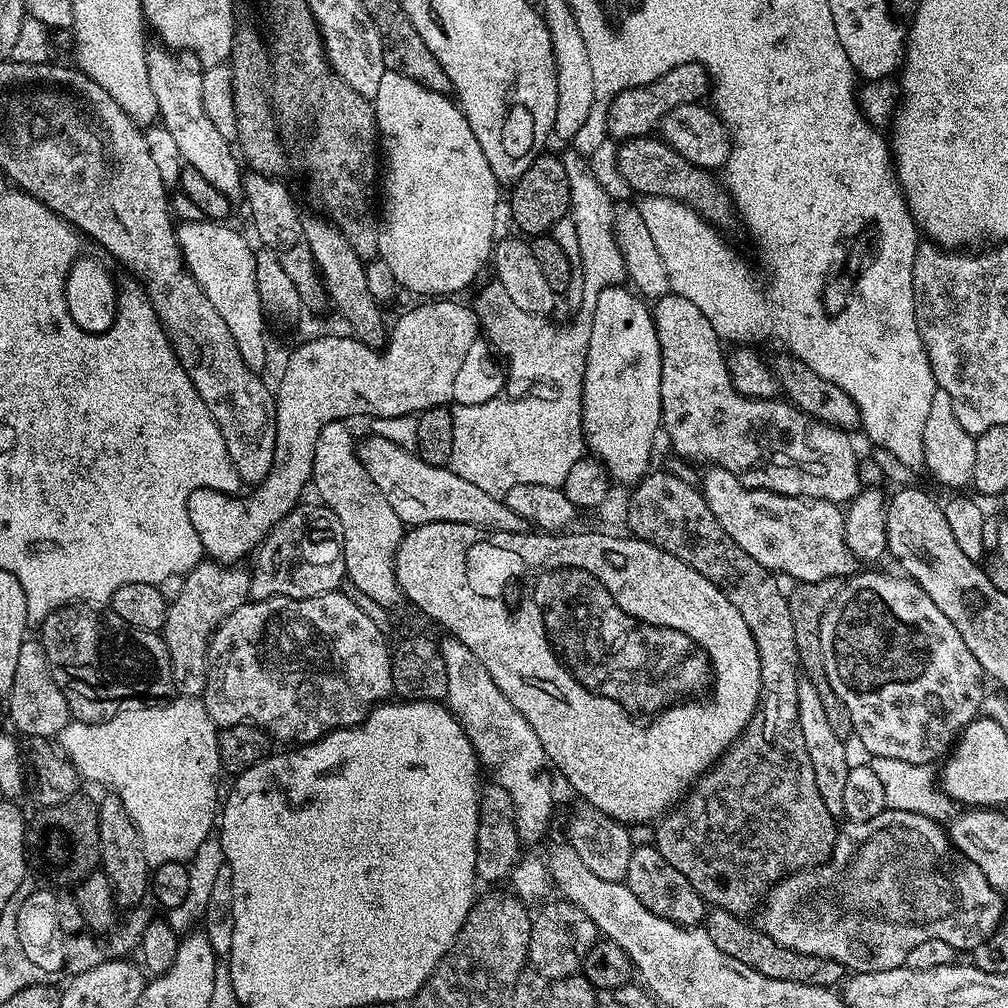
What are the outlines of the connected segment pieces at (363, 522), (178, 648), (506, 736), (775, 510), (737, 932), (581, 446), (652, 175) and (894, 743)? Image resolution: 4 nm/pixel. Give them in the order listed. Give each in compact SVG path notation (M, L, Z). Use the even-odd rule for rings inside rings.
M343 420L334 421L322 429L318 435L318 442L314 451L314 464L311 478L311 487L316 487L319 503L336 515L338 522L344 531L344 570L347 579L359 591L361 597L372 599L389 610L395 609L396 603L401 603L402 593L396 581L396 551L400 545L400 539L404 537L406 525L394 514L390 502L382 498L382 490L366 474L366 466L362 466L357 441L352 441L352 432L349 425Z
M201 562L183 577L180 589L176 597L171 597L166 622L162 629L162 635L166 642L166 650L170 654L170 670L174 678L174 686L181 696L203 697L206 686L206 670L208 669L208 643L216 632L216 627L225 620L238 606L247 604L250 597L250 582L252 581L249 569L244 566L229 566L217 562Z
M445 635L443 639L439 641L439 646L442 662L446 662L448 679L446 707L454 713L462 730L466 730L466 738L470 738L474 746L476 759L483 771L492 775L489 776L491 783L502 786L502 790L510 794L521 841L536 840L552 820L552 780L548 777L550 768L542 742L538 742L538 734L530 730L530 722L526 722L526 718L510 706L510 698L498 690L494 678L490 678L486 666L478 662L477 656L454 637Z
M712 466L704 476L702 491L704 501L718 520L718 526L754 558L763 568L781 577L789 576L792 582L822 582L822 578L848 578L857 571L858 561L844 541L844 512L841 505L831 500L810 500L803 496L784 496L781 492L772 492L769 488L754 488L744 484L728 466Z
M712 910L706 916L706 930L710 934L710 942L722 950L730 958L742 962L742 966L750 966L750 970L758 970L758 974L766 974L766 978L778 978L782 982L802 982L806 986L835 989L845 979L846 969L834 962L834 958L811 956L801 952L791 952L789 948L780 948L775 942L761 932L759 927L747 924L747 919L734 912Z
M564 388L564 392L560 392L560 400L552 400L552 404L540 404L540 400L524 400L524 404L491 404L486 402L488 408L480 408L476 406L460 406L452 408L452 421L454 422L454 442L452 443L452 459L450 467L462 478L466 478L466 482L474 482L474 486L478 486L478 490L486 490L486 494L500 498L505 492L509 492L514 486L519 484L537 484L538 486L554 486L561 487L566 478L566 474L570 474L570 470L574 466L574 462L578 462L586 454L586 445L584 443L584 423L582 422L582 410L584 409L584 388Z
M655 135L623 141L617 150L617 164L622 178L629 183L633 193L641 192L645 198L668 196L682 202L686 207L693 208L717 230L725 230L724 228L732 228L738 224L736 205L733 204L727 187L717 177L716 181L709 169L694 166L694 162L682 158L682 154L678 154Z
M862 572L853 575L841 587L822 618L820 627L822 662L826 666L826 678L830 682L830 690L834 690L834 694L838 694L838 698L842 698L842 702L850 710L850 722L855 739L860 739L860 744L868 751L869 757L881 756L882 758L898 758L898 762L932 764L936 762L936 759L939 761L953 747L954 741L963 732L965 726L971 720L976 719L980 712L980 703L983 702L986 695L984 671L978 658L974 658L974 654L970 654L970 646L966 646L966 642L962 642L962 634L958 634L954 622L950 622L950 618L946 618L946 614L942 614L942 610L938 610L938 606L934 606L934 602L930 602L930 594L926 594L926 590L919 588L914 580L908 579L903 574L887 576L884 572Z

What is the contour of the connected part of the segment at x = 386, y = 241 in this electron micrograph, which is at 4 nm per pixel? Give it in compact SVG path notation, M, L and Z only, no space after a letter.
M384 71L382 74L382 83L378 86L378 94L374 97L374 107L376 109L376 131L378 133L379 143L382 145L382 196L384 192L384 208L382 204L382 215L378 220L378 227L376 233L378 234L378 256L379 259L386 262L386 266L390 266L390 271L394 273L397 285L401 289L404 288L408 292L417 292L420 298L452 298L460 292L463 288L468 288L476 280L476 275L479 274L483 268L489 263L492 250L494 247L494 237L496 232L496 203L500 200L500 188L501 185L494 178L494 170L490 170L490 162L486 162L486 154L482 154L482 146L478 146L478 138L474 138L474 130L470 130L470 122L466 122L464 117L464 111L456 103L455 99L449 98L445 93L435 92L430 90L425 84L420 84L417 80L412 80L409 76L404 75L403 72L389 72Z

